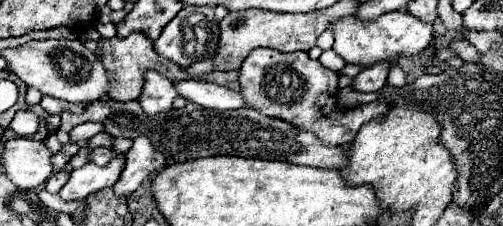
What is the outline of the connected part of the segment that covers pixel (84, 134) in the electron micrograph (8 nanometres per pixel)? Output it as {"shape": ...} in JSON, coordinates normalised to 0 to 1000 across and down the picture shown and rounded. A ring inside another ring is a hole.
{"shape":[[[161,544],[137,597],[141,597],[141,624],[153,633],[161,615],[181,615],[185,597],[193,597],[201,580],[205,580],[205,553],[201,544]]]}

